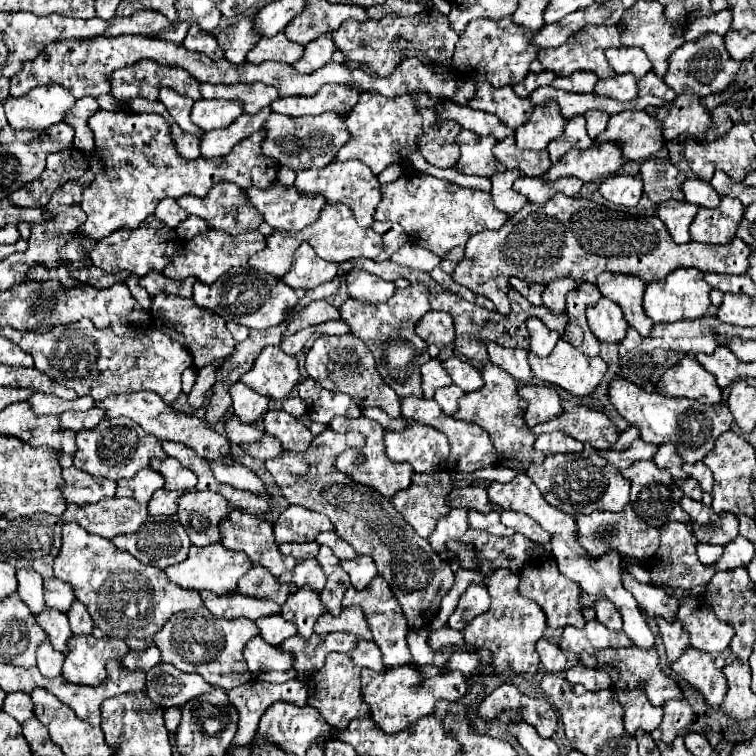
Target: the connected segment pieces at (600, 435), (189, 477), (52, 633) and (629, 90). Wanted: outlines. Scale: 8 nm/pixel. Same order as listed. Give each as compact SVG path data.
M562 401L562 406L564 412L561 416L531 428L531 432L539 436L561 430L579 442L589 442L597 450L611 448L613 442L619 438L617 426L603 412L570 401Z
M165 458L161 462L155 460L153 468L165 476L167 490L193 490L197 484L197 476L175 458Z
M43 608L35 616L35 620L47 632L47 638L53 644L53 648L59 652L67 652L67 638L73 634L67 624L67 614L57 612L53 608Z
M621 74L615 78L599 80L595 94L613 98L613 100L633 100L637 98L637 78L631 74Z

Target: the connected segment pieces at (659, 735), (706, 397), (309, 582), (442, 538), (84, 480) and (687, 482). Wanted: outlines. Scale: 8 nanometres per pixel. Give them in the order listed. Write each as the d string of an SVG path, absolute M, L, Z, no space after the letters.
M671 700L663 706L663 724L651 732L655 742L673 742L679 732L693 722L693 710L685 700Z
M685 356L675 366L667 368L655 384L655 392L673 398L693 398L701 404L721 402L721 388L715 384L715 378L691 356Z
M309 558L309 560L303 560L299 562L293 572L291 572L291 582L297 584L299 588L301 586L311 586L315 588L317 592L323 590L323 584L325 584L325 572L319 568L319 562L315 558Z
M455 508L439 520L435 532L429 536L429 542L431 542L431 546L435 548L437 554L443 554L443 544L447 544L449 538L463 536L467 528L469 528L467 510L465 508Z
M75 466L63 470L65 486L63 486L63 496L67 502L73 504L95 504L101 498L115 496L117 482L107 480L101 476L91 476Z
M685 478L685 480L675 480L675 484L685 492L685 496L693 498L693 500L701 500L701 494L703 490L699 488L697 480L695 478Z

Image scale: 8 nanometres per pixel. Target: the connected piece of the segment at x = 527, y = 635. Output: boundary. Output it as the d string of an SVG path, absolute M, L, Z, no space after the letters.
M499 568L499 572L487 576L487 588L491 594L491 606L487 612L483 612L483 616L477 616L467 624L467 628L463 630L465 640L491 652L489 666L493 672L497 672L499 680L505 682L513 676L535 676L539 666L539 654L535 652L535 644L547 628L543 610L539 608L539 604L519 594L519 576L515 572Z

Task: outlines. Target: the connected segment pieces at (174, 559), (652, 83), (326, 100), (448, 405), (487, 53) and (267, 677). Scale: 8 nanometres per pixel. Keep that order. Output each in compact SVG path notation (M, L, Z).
M149 516L147 522L143 524L143 528L139 528L139 532L133 534L125 534L125 536L115 536L115 546L123 548L127 552L131 552L139 562L143 564L151 564L157 568L169 568L173 564L179 564L187 558L189 548L191 548L191 540L185 532L185 528L181 526L181 522L177 520L177 516Z
M647 72L645 78L639 80L639 96L647 96L647 94L653 94L653 96L659 96L667 102L671 102L677 94L663 82L663 78L659 78L655 72Z
M327 84L315 96L291 96L277 98L271 102L273 112L285 116L305 116L305 114L323 114L327 110L349 112L357 104L361 92L357 88L349 88L347 84Z
M451 384L451 386L445 386L445 388L439 388L437 392L435 392L435 400L437 400L437 404L441 406L441 410L443 410L443 414L447 414L447 416L453 416L455 414L455 408L457 408L457 400L463 396L465 392L459 388L459 386L455 386L455 384Z
M511 16L499 18L499 20L471 20L463 34L459 34L459 40L455 44L455 54L451 58L451 66L461 74L475 82L487 80L493 86L503 84L517 84L529 74L531 62L537 58L537 52L541 50L537 44L533 44L531 30L519 26L513 22Z
M255 636L247 642L243 656L247 660L249 672L265 682L287 682L297 674L293 668L295 658L289 652L267 644L261 636Z

